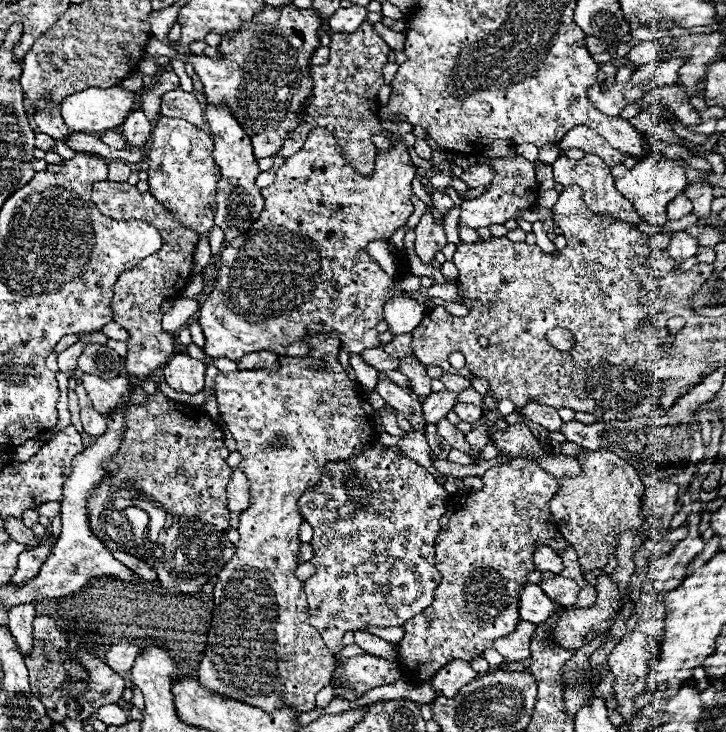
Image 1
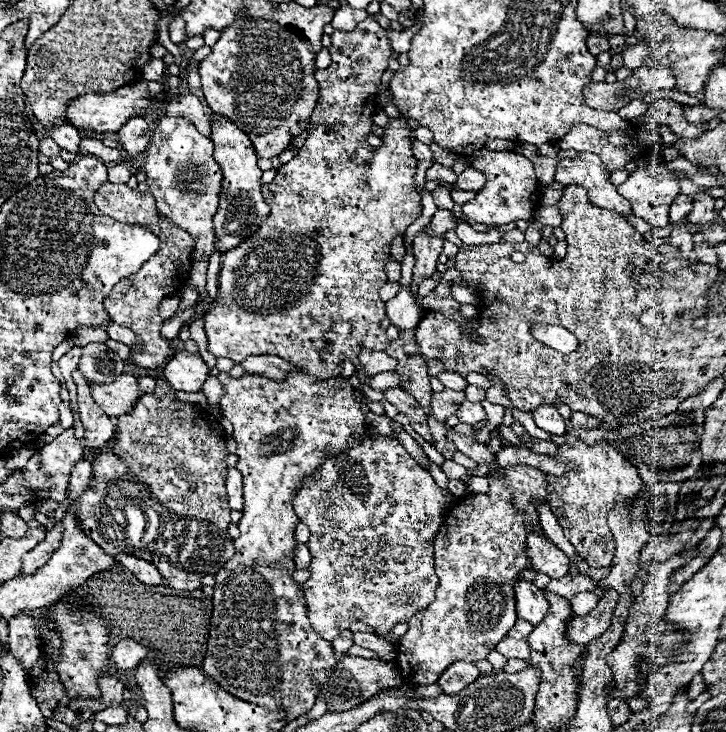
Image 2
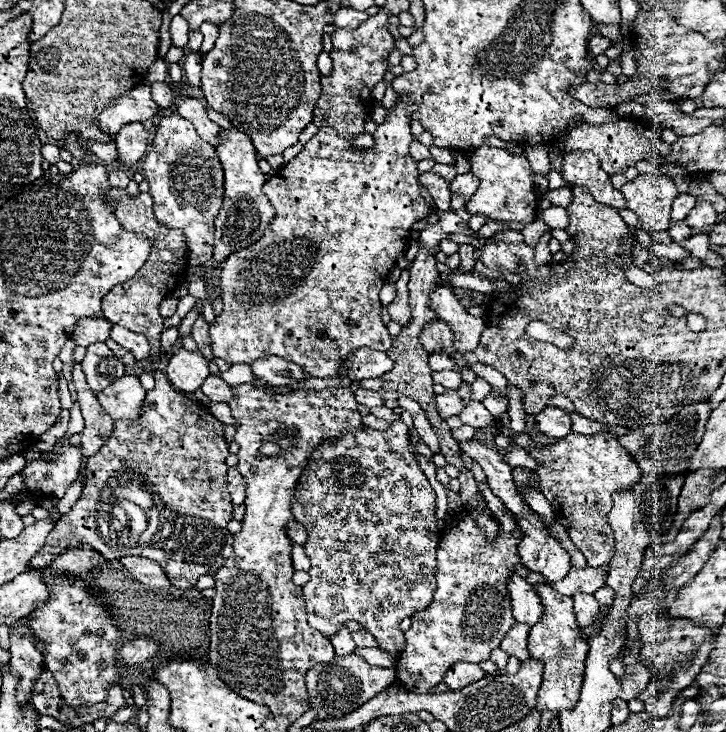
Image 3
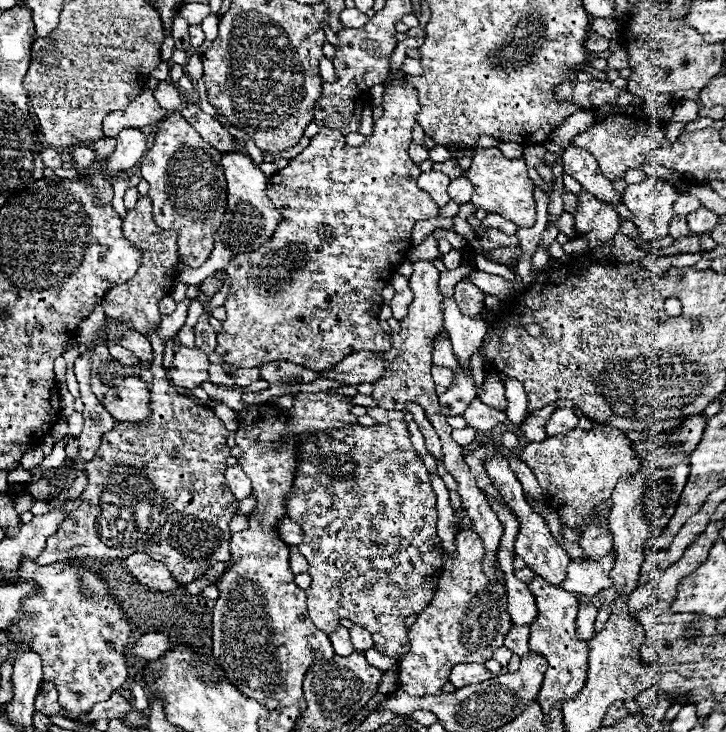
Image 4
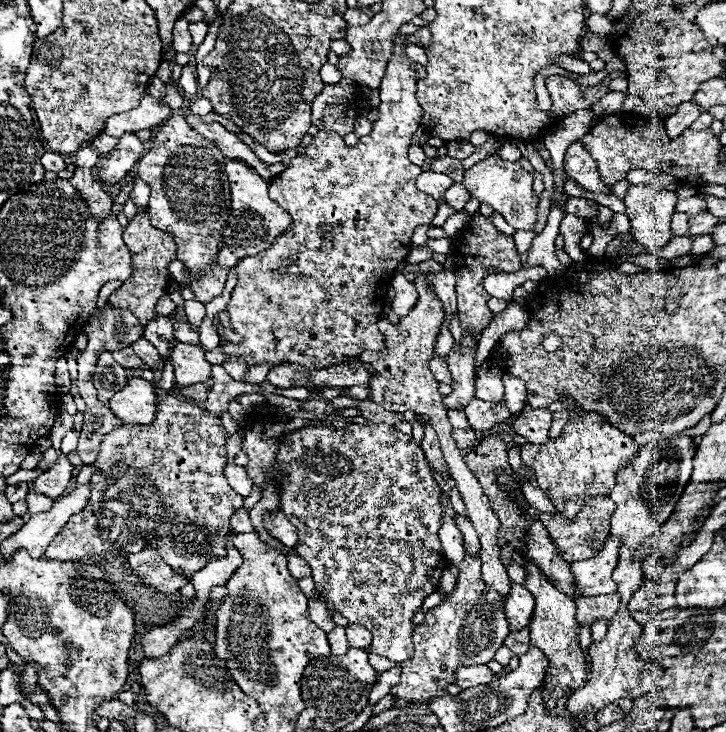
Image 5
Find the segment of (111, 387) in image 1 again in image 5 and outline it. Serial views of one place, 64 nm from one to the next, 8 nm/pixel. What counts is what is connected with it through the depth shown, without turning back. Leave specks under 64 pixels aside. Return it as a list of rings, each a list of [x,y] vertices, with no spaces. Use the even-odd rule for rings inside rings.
[[[132,378],[110,400],[110,410],[122,422],[152,424],[156,420],[156,392],[152,382],[144,378]]]

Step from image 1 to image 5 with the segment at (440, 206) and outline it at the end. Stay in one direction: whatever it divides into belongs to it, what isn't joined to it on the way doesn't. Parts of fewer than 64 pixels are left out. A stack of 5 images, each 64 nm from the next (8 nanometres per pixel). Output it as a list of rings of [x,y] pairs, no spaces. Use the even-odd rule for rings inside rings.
[[[426,170],[416,178],[416,188],[430,194],[434,200],[442,200],[442,194],[452,186],[452,180],[446,174]]]

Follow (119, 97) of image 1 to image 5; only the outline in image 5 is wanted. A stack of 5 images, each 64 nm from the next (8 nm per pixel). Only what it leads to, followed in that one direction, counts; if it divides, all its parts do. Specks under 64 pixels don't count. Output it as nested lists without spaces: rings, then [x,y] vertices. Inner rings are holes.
[[[146,96],[138,104],[138,108],[110,116],[106,120],[106,134],[114,138],[122,138],[128,132],[134,134],[140,130],[154,130],[162,122],[166,122],[170,116],[172,116],[172,108],[166,102]]]

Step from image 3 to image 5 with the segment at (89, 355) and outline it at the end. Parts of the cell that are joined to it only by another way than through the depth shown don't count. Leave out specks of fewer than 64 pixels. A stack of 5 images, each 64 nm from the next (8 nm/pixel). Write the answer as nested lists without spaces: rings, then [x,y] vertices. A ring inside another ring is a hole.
[[[102,352],[94,372],[94,386],[98,390],[98,400],[102,404],[108,404],[110,398],[126,386],[126,382],[128,382],[126,370],[112,358],[110,352]]]

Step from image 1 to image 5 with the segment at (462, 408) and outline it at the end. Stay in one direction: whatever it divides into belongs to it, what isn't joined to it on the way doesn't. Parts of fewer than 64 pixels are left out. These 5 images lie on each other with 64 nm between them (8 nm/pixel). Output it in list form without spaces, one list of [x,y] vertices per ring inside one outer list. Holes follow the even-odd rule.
[[[478,398],[470,400],[470,404],[466,406],[464,412],[474,430],[488,430],[494,424],[506,422],[510,418],[510,410],[504,402],[496,404],[496,402],[484,402]]]

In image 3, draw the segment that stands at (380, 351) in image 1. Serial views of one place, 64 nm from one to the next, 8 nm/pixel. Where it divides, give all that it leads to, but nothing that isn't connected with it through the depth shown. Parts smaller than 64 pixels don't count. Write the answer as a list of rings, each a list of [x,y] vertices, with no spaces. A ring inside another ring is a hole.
[[[356,350],[350,354],[350,358],[344,360],[344,370],[350,374],[348,378],[354,382],[360,380],[370,380],[370,378],[380,378],[386,370],[392,370],[394,362],[386,356],[386,352],[378,350]]]

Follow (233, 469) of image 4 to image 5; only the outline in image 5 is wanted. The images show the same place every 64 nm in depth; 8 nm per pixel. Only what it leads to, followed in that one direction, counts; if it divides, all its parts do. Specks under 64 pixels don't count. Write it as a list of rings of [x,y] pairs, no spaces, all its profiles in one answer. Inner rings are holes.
[[[228,462],[228,464],[224,466],[224,476],[228,478],[228,482],[230,482],[230,486],[232,486],[232,490],[234,490],[236,494],[240,494],[240,496],[244,496],[244,498],[250,494],[250,490],[252,490],[252,480],[248,478],[244,466],[238,466],[238,464],[234,464],[234,462]]]

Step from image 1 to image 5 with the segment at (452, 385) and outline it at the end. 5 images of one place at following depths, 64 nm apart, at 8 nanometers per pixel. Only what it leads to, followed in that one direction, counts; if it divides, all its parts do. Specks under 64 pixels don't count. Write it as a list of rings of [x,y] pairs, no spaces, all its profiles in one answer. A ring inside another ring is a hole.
[[[434,354],[432,360],[430,360],[430,370],[432,370],[432,374],[434,374],[434,378],[438,382],[442,382],[442,384],[450,384],[452,382],[452,376],[450,376],[448,364],[446,364],[446,358]]]

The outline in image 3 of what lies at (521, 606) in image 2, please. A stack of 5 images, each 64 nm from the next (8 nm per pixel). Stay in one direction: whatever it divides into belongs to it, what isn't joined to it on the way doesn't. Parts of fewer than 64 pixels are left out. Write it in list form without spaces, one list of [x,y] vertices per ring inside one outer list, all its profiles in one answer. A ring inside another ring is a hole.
[[[512,572],[508,582],[508,592],[510,592],[510,606],[514,620],[530,626],[538,624],[542,618],[542,604],[534,586],[522,580],[522,576],[518,576],[516,572]]]

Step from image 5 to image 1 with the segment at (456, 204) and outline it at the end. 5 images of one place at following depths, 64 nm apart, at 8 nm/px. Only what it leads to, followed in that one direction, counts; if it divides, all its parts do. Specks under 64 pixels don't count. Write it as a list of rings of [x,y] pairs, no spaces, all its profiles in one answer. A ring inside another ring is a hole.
[[[470,166],[468,170],[464,170],[464,174],[460,176],[462,182],[466,182],[468,188],[482,188],[482,186],[488,186],[490,180],[492,180],[492,170],[488,166]]]

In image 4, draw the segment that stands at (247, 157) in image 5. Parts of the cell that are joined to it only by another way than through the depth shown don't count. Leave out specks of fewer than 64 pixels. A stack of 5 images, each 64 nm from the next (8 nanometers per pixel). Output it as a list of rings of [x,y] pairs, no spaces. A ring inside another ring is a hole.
[[[190,104],[182,110],[182,116],[198,130],[198,134],[202,134],[202,138],[206,138],[206,142],[210,142],[212,146],[216,146],[222,154],[226,152],[238,152],[240,146],[234,142],[234,136],[212,116],[200,112],[198,106]]]

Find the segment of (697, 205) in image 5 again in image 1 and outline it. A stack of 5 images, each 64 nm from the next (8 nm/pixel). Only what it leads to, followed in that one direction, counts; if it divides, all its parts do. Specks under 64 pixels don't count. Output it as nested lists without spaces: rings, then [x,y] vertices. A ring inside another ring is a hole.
[[[684,194],[674,198],[674,202],[670,202],[670,206],[668,206],[668,218],[670,220],[680,220],[682,216],[686,216],[690,212],[692,212],[692,202]]]

